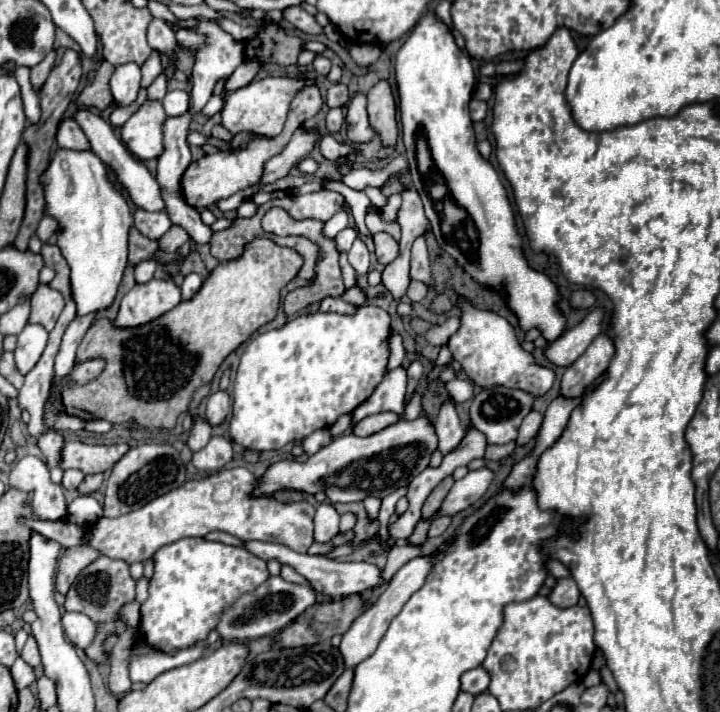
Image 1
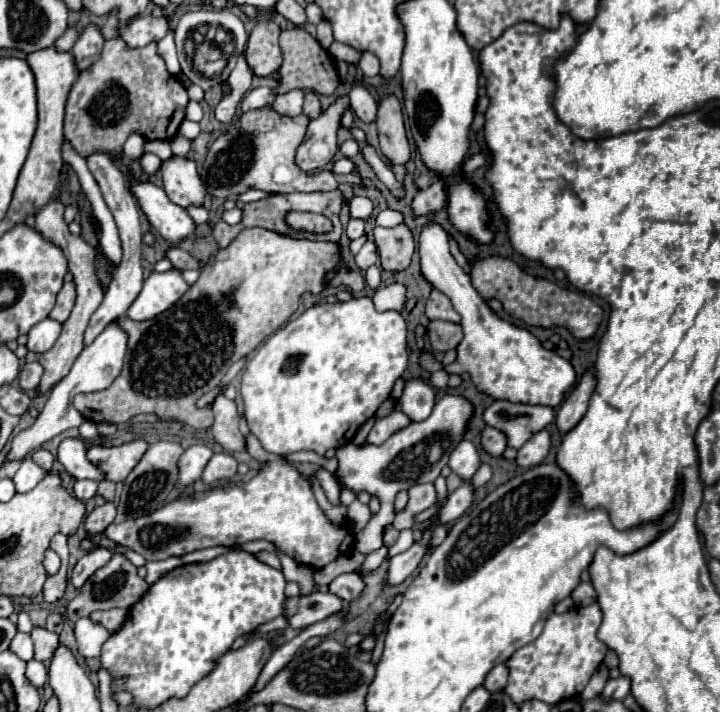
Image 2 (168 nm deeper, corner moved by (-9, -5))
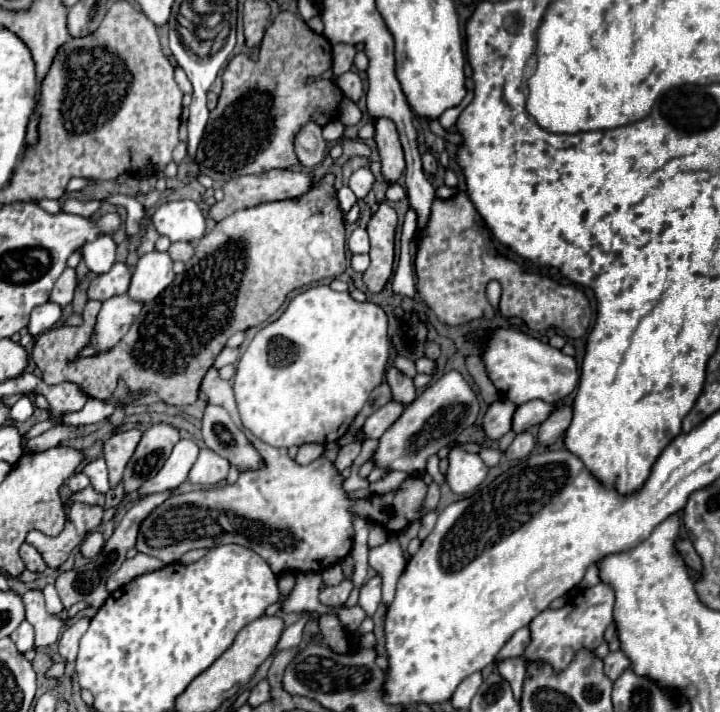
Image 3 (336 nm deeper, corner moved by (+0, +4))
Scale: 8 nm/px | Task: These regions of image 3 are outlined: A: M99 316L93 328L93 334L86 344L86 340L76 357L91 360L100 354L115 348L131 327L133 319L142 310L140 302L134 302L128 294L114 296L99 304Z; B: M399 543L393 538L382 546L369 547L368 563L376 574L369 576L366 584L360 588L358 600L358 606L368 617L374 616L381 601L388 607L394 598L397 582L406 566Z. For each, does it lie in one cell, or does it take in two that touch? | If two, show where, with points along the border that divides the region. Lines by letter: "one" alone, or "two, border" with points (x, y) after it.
A: one
B: two, border (376, 573), (379, 574), (382, 581), (382, 600)

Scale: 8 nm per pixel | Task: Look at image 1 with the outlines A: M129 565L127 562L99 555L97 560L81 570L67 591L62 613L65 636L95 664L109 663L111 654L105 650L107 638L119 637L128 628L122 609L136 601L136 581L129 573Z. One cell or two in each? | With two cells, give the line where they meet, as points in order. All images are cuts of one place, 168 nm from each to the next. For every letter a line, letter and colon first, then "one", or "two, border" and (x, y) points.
A: two, border (63, 611), (73, 610), (84, 613), (94, 624), (95, 633), (91, 641), (81, 650)

